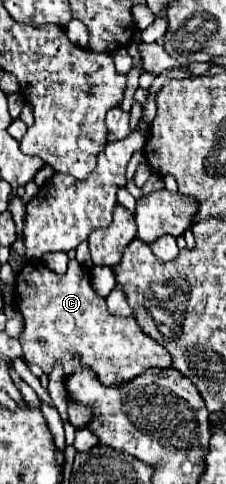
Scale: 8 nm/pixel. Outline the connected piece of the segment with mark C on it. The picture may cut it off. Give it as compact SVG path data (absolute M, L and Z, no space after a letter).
M28 261L16 277L16 305L24 317L24 331L20 335L20 343L24 349L24 359L30 365L40 365L44 373L52 371L52 365L60 361L64 365L64 375L72 375L78 367L94 367L98 379L102 383L122 383L122 379L132 379L140 375L146 367L170 367L170 353L156 343L150 335L146 335L134 317L114 317L108 313L104 297L100 297L88 277L88 269L84 269L78 261L68 263L68 271L58 275L50 271L42 261Z

